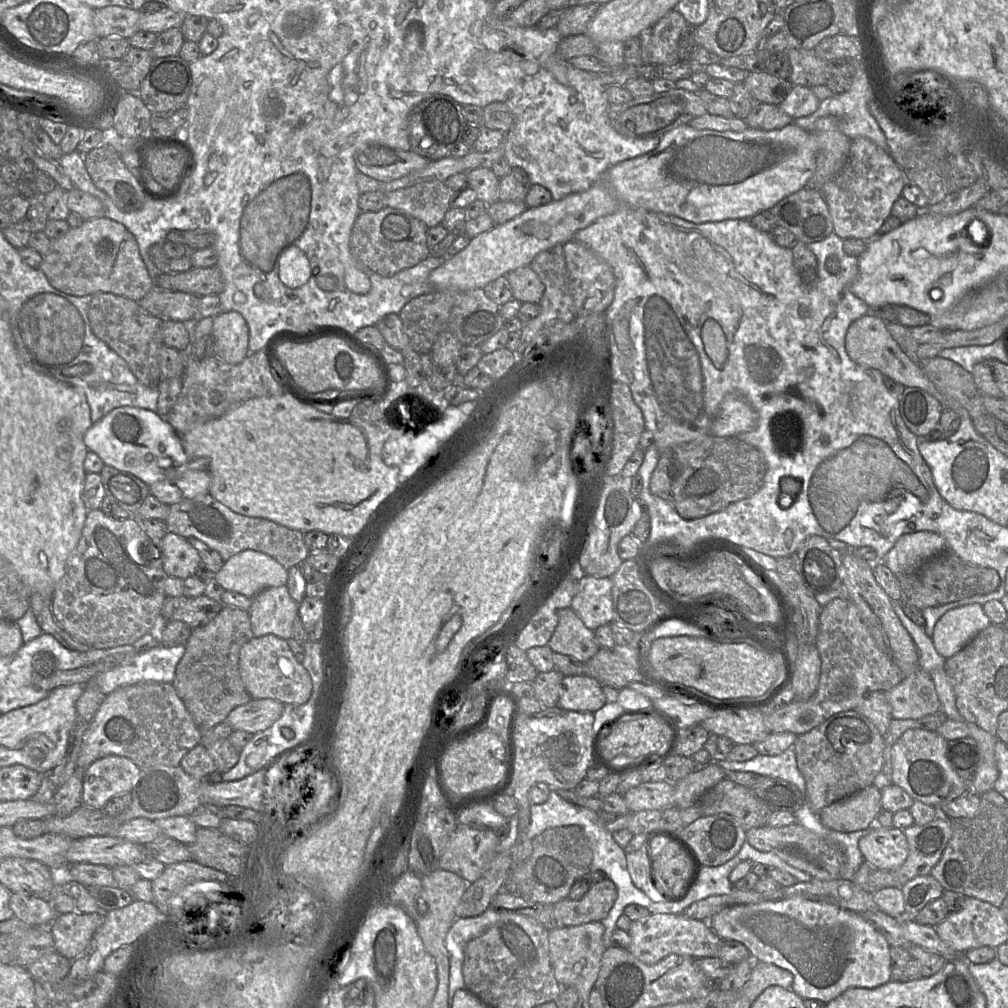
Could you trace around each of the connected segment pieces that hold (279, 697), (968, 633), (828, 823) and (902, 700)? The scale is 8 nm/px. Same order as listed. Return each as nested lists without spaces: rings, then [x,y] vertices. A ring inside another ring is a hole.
[[[268,634],[254,637],[240,651],[240,676],[252,699],[274,699],[283,704],[303,704],[312,692],[311,678],[292,653],[286,640]]]
[[[979,603],[953,608],[937,621],[932,641],[937,652],[948,659],[991,624]]]
[[[869,785],[825,806],[819,819],[829,829],[854,832],[868,828],[881,808],[881,789]]]
[[[921,667],[885,693],[894,719],[919,719],[941,712],[931,674]]]

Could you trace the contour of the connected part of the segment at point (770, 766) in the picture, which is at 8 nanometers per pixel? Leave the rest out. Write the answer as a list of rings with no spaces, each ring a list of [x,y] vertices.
[[[794,745],[778,755],[758,754],[747,761],[713,760],[709,763],[696,763],[695,771],[703,769],[708,764],[717,764],[726,771],[754,772],[763,776],[777,777],[796,785],[806,794],[806,783],[798,769]]]

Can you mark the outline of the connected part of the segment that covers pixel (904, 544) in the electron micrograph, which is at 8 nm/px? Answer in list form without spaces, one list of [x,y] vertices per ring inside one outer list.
[[[921,531],[903,534],[883,562],[897,577],[905,577],[946,549],[945,539],[937,533]]]

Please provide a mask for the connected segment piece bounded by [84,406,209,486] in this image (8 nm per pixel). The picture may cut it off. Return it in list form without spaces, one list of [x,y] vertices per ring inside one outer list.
[[[132,406],[113,409],[87,430],[84,442],[106,465],[129,472],[148,486],[155,482],[177,479],[188,470],[208,471],[209,459],[188,456],[181,436],[157,412]]]

